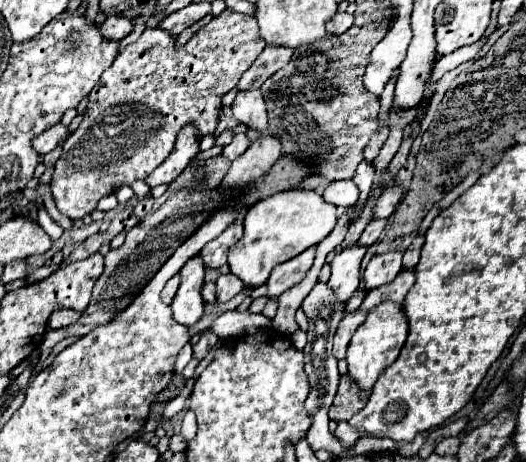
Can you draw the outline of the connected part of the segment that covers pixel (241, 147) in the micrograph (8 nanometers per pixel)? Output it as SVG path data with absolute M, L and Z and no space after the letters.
M237 132L235 138L233 138L233 142L223 148L223 156L233 162L233 160L239 158L247 148L249 148L249 136L247 136L245 132Z

